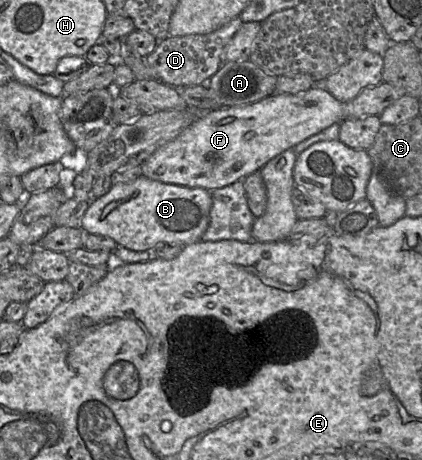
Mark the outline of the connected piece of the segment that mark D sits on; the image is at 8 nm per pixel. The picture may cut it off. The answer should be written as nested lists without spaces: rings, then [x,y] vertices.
[[[238,16],[208,34],[166,37],[158,42],[155,50],[146,57],[146,61],[156,72],[159,81],[177,89],[207,83],[223,65],[225,48],[242,23]]]

